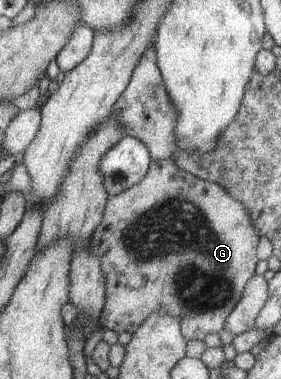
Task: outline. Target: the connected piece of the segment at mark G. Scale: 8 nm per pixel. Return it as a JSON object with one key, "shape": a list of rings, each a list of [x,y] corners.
{"shape":[[[174,158],[153,160],[149,172],[140,183],[133,185],[130,189],[126,189],[126,191],[122,191],[122,193],[118,193],[118,195],[109,197],[105,219],[102,220],[98,229],[94,231],[91,240],[90,249],[92,249],[92,253],[100,255],[104,273],[107,275],[107,302],[100,318],[101,328],[110,329],[117,334],[123,331],[133,334],[136,333],[136,330],[140,328],[143,322],[148,320],[150,315],[159,312],[178,317],[182,323],[182,333],[185,334],[188,340],[200,339],[200,341],[204,341],[206,335],[210,333],[220,333],[220,331],[226,328],[229,315],[242,299],[242,295],[244,295],[249,281],[252,281],[256,275],[256,263],[258,263],[256,249],[258,249],[258,243],[260,243],[260,235],[258,235],[257,230],[254,229],[249,210],[246,209],[244,203],[239,199],[234,199],[234,196],[230,195],[224,187],[217,183],[203,180],[202,178],[196,177],[193,173],[187,172],[177,164]]]}

